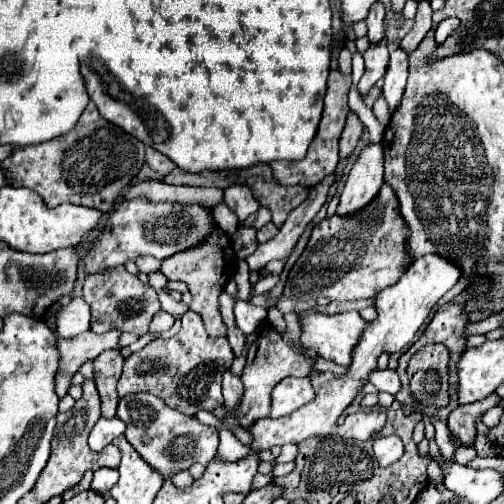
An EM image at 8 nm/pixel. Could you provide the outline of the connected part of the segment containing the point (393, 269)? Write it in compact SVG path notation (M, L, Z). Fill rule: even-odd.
M385 182L379 194L359 212L323 218L315 224L311 238L287 276L283 296L289 300L315 300L325 296L329 300L361 300L375 298L383 288L395 284L413 258L407 252L409 226L399 212L399 198Z

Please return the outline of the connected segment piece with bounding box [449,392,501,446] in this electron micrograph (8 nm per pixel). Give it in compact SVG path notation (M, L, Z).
M489 394L483 400L477 400L473 404L463 404L457 406L451 414L449 414L449 428L453 434L457 434L463 440L463 446L473 446L475 442L475 434L477 434L477 420L493 406L497 406L501 402L499 394Z

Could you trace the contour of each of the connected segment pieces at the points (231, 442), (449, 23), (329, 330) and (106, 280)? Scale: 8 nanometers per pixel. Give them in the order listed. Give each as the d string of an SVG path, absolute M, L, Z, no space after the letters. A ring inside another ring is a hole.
M219 428L219 436L221 436L221 444L219 444L219 456L223 460L239 460L245 458L249 454L249 448L245 444L241 444L229 430Z
M447 18L440 22L436 28L436 42L440 45L457 28L461 26L461 21L457 18Z
M357 310L341 312L341 314L333 314L333 316L327 316L327 314L303 314L301 322L303 322L301 344L307 350L317 352L321 358L331 360L335 364L345 364L345 366L349 366L353 362L353 350L359 344L363 332L369 326L369 322Z
M125 266L117 268L105 268L105 272L95 272L85 278L83 286L83 298L91 306L91 330L93 332L107 332L111 328L121 328L123 332L137 332L143 334L149 330L150 322L157 310L161 310L161 304L156 290L151 285L144 284L131 272L125 270Z

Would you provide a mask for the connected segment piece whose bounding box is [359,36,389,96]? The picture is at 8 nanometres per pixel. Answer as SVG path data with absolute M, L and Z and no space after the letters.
M383 36L383 40L371 44L367 50L365 50L365 74L363 78L359 80L359 92L361 96L365 96L369 92L369 88L379 80L383 78L383 72L387 68L387 62L389 62L389 50L387 50L387 36Z

